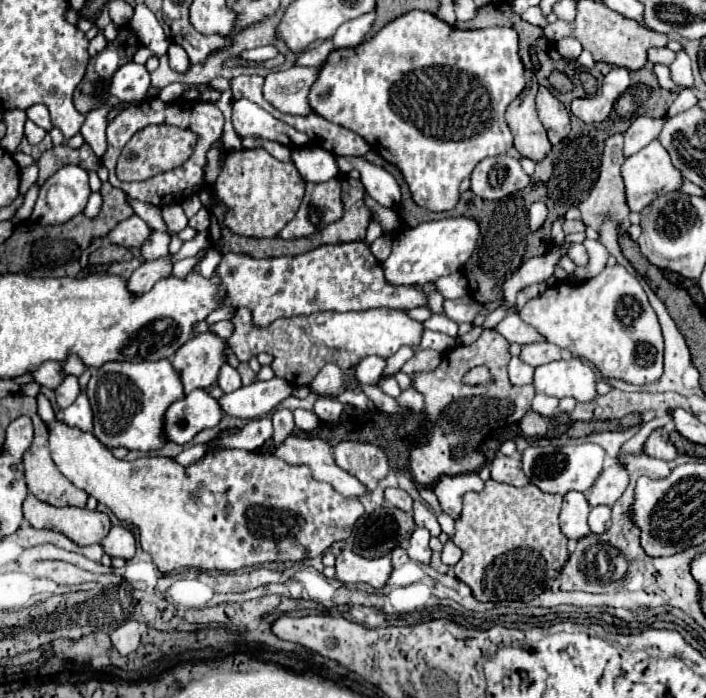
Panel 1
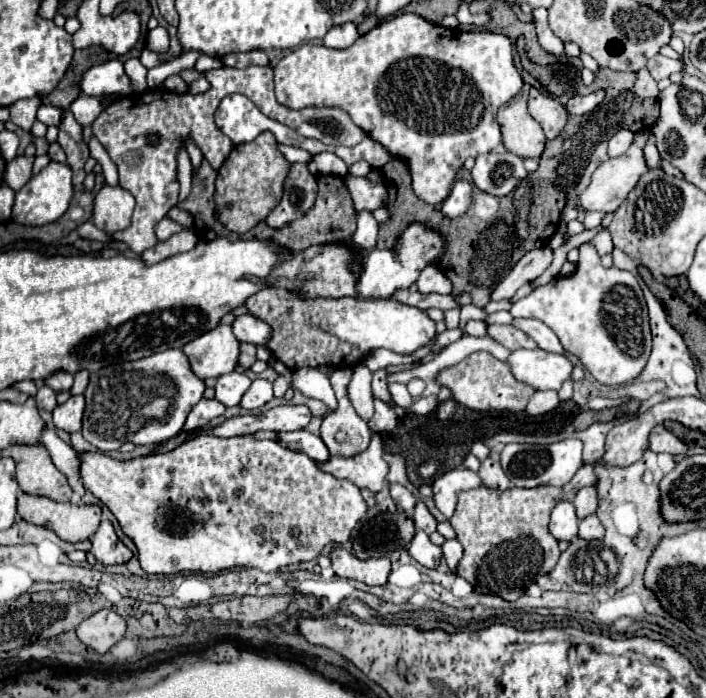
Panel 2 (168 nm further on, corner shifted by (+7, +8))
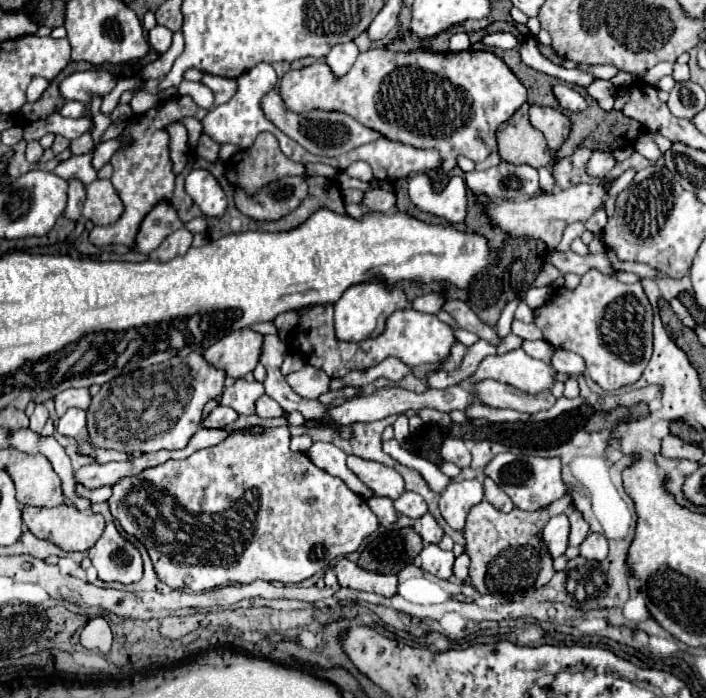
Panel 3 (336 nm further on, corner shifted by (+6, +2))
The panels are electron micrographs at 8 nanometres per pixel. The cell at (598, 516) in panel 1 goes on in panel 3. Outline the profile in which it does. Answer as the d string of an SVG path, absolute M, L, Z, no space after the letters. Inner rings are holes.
M588 533L588 537L580 545L580 555L586 559L604 561L608 555L608 541L600 533Z

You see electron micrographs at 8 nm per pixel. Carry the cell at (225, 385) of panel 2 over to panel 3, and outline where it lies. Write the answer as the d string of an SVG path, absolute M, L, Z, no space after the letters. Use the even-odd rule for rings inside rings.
M236 379L234 385L224 389L222 405L232 407L236 413L252 415L254 413L254 401L260 395L264 395L264 383L260 383L260 381L248 383L246 379Z

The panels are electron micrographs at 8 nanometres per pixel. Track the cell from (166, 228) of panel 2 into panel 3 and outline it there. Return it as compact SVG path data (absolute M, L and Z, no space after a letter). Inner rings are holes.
M158 203L142 221L140 231L136 235L136 243L138 243L138 251L148 255L150 251L154 251L156 247L160 247L160 243L176 229L180 229L184 223L180 221L176 209L170 203Z

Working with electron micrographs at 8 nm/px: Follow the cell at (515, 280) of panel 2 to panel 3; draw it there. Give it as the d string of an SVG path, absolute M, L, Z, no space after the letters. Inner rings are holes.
M570 249L568 251L552 251L546 257L546 263L554 265L560 273L576 273L576 275L584 275L588 269L594 269L594 267L606 275L610 275L614 271L604 253L582 257Z

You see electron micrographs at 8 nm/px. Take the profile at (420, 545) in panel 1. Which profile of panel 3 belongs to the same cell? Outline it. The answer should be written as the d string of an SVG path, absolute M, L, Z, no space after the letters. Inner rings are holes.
M426 545L422 553L418 555L420 567L440 579L448 579L452 575L452 565L454 565L454 553L452 551L442 551L438 545Z

